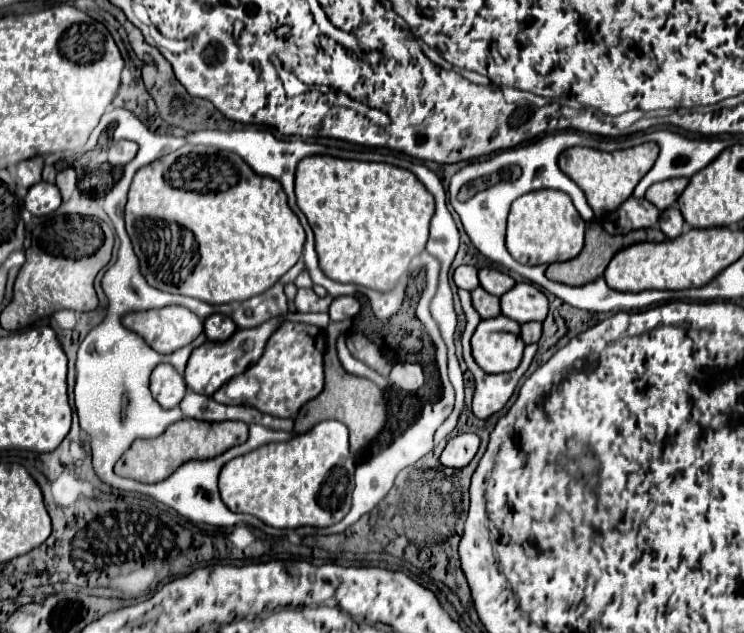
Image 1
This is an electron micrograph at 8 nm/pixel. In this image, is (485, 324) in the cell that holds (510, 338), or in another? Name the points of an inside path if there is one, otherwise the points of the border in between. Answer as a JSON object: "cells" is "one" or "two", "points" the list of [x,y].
{"cells":"one","points":[[499,351],[486,345]]}

